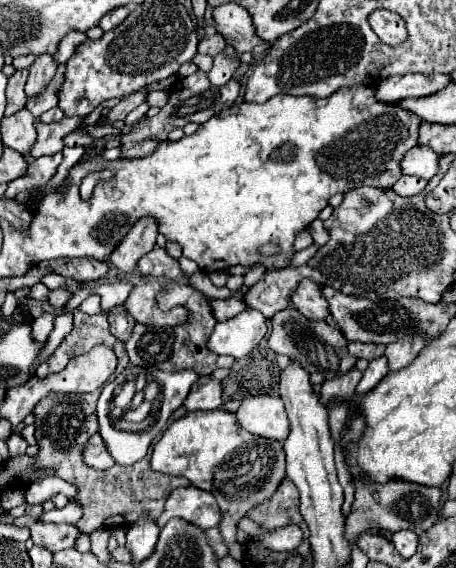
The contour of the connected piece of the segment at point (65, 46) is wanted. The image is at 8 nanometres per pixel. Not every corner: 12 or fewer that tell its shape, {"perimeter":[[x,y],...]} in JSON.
{"perimeter":[[79,30],[59,42],[55,60],[65,64],[81,42],[87,40],[85,32]]}

